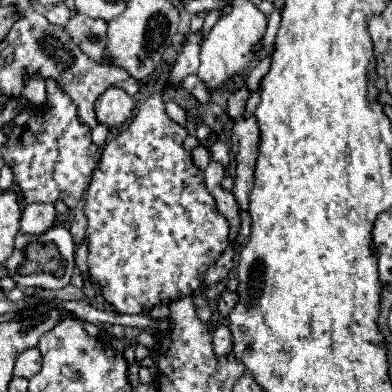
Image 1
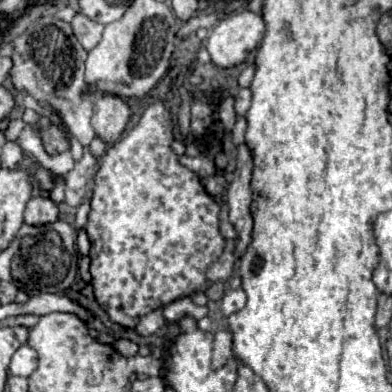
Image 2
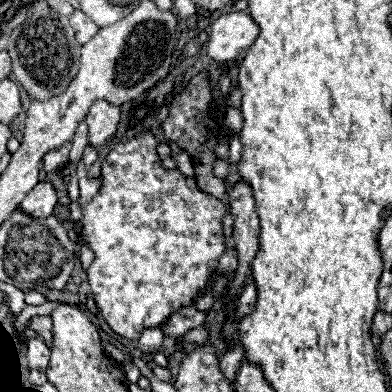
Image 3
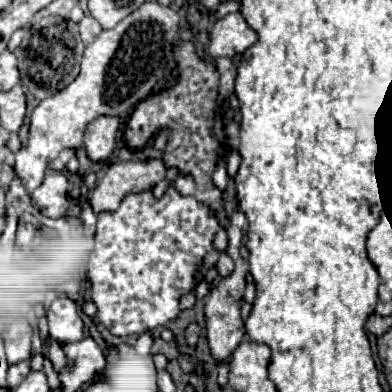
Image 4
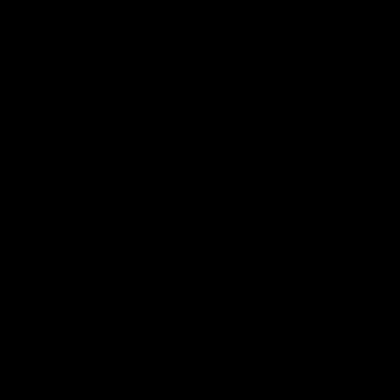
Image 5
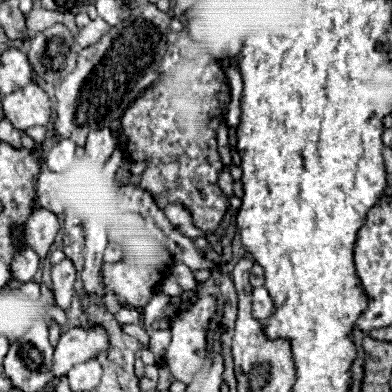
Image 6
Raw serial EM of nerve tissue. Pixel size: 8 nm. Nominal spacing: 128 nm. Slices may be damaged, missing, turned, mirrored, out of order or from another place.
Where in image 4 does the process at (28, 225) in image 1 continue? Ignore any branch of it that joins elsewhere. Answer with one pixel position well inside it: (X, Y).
(51, 198)

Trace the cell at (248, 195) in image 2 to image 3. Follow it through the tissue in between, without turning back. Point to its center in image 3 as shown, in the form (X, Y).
(242, 202)

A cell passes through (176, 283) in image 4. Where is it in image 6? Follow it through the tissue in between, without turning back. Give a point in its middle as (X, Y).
(127, 286)

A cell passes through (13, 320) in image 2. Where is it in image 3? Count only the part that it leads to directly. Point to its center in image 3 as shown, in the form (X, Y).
(42, 326)

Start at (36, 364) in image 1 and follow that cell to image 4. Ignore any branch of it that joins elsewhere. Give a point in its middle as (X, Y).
(18, 339)

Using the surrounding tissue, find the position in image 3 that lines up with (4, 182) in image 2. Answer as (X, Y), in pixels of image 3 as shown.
(2, 179)

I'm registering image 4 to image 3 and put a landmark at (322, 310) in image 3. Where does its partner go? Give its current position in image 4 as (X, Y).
(319, 306)

